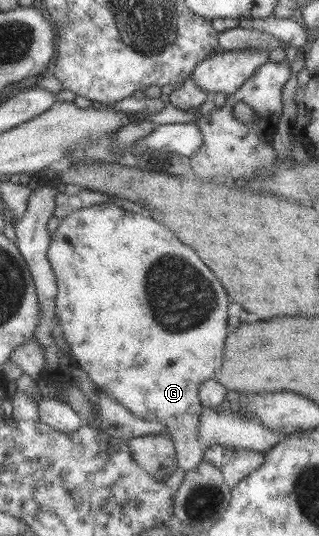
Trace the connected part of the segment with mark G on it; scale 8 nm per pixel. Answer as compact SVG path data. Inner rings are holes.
M94 203L90 207L80 208L66 217L59 220L56 231L52 233L52 243L48 249L48 255L52 262L52 269L55 272L55 282L58 293L55 298L55 316L58 318L62 336L70 348L70 357L74 359L76 365L87 373L90 381L95 382L97 390L104 392L110 399L124 406L130 413L146 419L147 421L158 421L165 426L164 436L172 440L175 456L177 457L177 467L182 471L194 469L200 461L206 445L198 441L197 422L203 405L198 397L198 386L204 379L216 377L216 371L220 371L220 359L222 359L222 347L224 347L224 337L226 337L226 293L220 287L218 279L212 275L212 271L198 259L198 255L182 245L162 223L154 221L149 215L126 211L120 207L107 203Z

